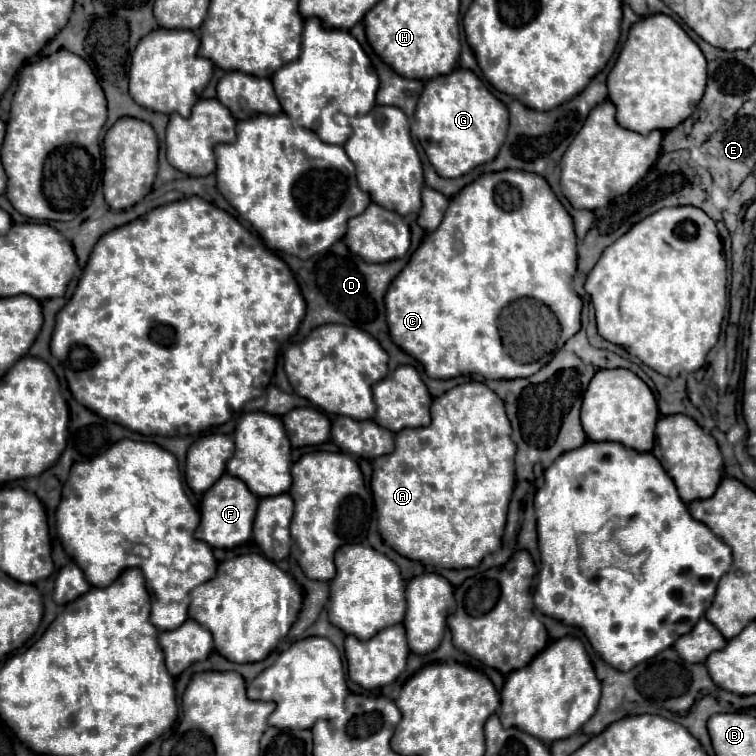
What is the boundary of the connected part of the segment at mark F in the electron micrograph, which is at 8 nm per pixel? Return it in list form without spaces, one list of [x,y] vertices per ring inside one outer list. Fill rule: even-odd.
[[[224,475],[212,489],[204,493],[202,507],[200,507],[202,521],[196,529],[196,539],[202,539],[210,547],[218,547],[218,549],[234,549],[246,543],[252,535],[256,505],[258,505],[258,499],[248,491],[248,487],[240,479]]]

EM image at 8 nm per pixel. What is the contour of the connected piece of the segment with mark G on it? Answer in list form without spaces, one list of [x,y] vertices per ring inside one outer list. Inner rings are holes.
[[[454,69],[448,75],[426,81],[416,107],[416,137],[440,177],[460,177],[478,165],[490,163],[508,129],[508,109],[468,69]]]

